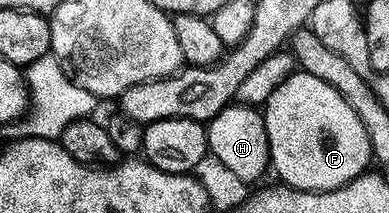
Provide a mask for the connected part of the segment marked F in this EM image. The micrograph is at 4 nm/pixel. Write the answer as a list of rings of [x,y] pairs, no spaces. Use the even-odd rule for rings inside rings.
[[[301,70],[292,73],[274,94],[262,105],[262,115],[266,126],[266,138],[270,142],[270,168],[281,176],[289,188],[300,188],[303,192],[328,192],[349,184],[361,175],[373,159],[371,142],[359,120],[359,114],[350,108],[338,90],[319,78],[314,78]]]

